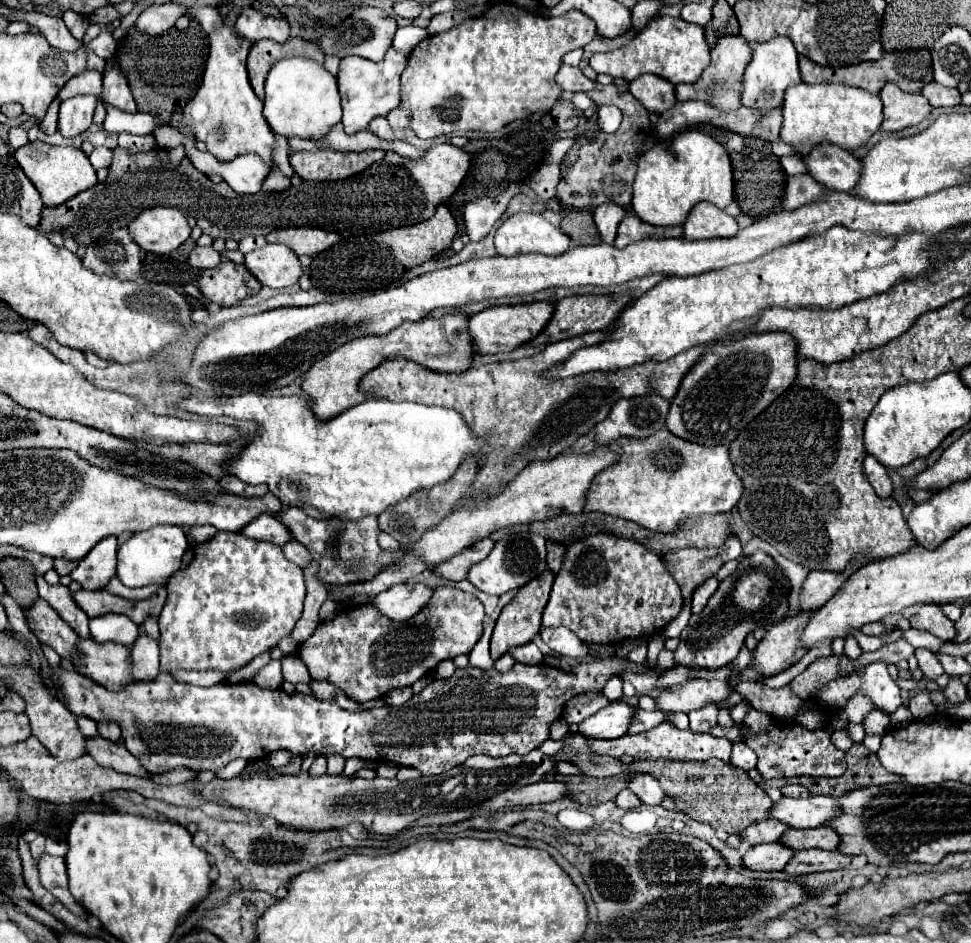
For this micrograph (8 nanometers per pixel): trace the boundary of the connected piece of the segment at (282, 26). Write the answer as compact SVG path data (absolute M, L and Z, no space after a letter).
M246 8L236 22L236 30L240 32L240 36L244 36L252 42L258 42L262 38L270 38L270 40L276 40L276 42L286 42L290 26L288 26L286 18L264 16L254 8Z

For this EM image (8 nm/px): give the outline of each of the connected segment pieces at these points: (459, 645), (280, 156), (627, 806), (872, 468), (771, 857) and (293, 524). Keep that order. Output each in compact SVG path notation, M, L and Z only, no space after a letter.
M436 586L430 602L404 622L392 622L368 604L340 610L332 620L318 624L316 632L300 644L298 656L308 666L312 680L328 680L352 700L368 702L394 688L412 686L442 660L470 654L482 628L484 606L474 594L454 586Z
M274 134L274 138L276 138L276 148L274 148L274 154L272 154L272 158L274 158L274 162L276 162L276 166L286 174L286 176L292 176L294 174L294 168L290 166L290 162L288 162L288 142L286 142L286 138L284 136L280 136L280 134Z
M624 788L624 790L616 796L614 802L616 802L620 808L624 808L624 810L634 810L634 808L640 806L640 798L638 798L630 788Z
M866 456L866 460L864 460L864 474L880 498L892 496L892 480L890 480L886 468L882 464L878 464L878 460L874 460L872 456Z
M782 842L758 844L758 846L752 846L742 856L742 862L750 870L782 870L794 854L796 850L788 848Z
M284 508L276 514L278 520L292 532L294 540L304 544L314 560L320 562L322 570L318 578L324 584L350 584L364 582L376 576L376 558L380 554L380 546L376 542L378 536L378 520L376 516L368 516L358 522L350 520L316 520L304 514L300 508Z

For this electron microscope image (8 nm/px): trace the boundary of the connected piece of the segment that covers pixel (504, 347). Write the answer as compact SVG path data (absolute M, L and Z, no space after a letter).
M534 302L534 304L520 304L520 306L494 306L474 314L468 320L468 334L472 340L474 354L500 354L510 352L524 342L530 342L542 328L548 324L554 306L548 302Z

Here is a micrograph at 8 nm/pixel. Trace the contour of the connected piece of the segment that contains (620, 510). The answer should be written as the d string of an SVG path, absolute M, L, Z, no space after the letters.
M662 428L648 438L618 438L610 442L610 448L620 454L620 460L592 480L586 512L620 516L668 534L676 532L686 518L734 510L744 492L744 484L728 458L728 446L692 444Z

